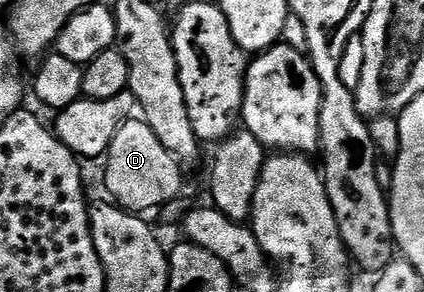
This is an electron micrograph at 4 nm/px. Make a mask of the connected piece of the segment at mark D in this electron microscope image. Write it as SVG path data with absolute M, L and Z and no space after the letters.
M132 117L117 129L113 141L105 156L107 172L103 179L107 182L107 191L118 206L132 213L147 213L150 207L162 208L174 199L180 198L183 191L183 171L178 159L161 141L157 141L157 133L149 129L142 118Z

